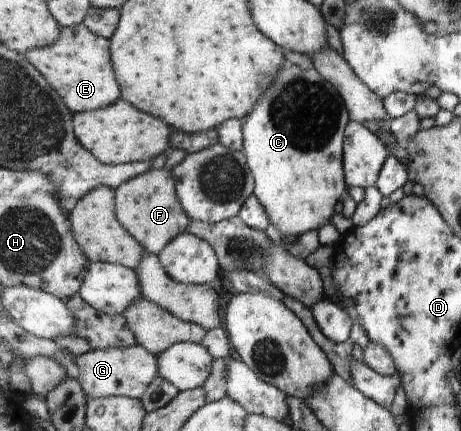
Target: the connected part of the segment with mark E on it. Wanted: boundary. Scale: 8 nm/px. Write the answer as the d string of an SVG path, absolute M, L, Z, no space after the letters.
M85 24L66 27L62 37L52 47L38 47L26 51L31 63L50 81L74 114L96 111L114 105L122 99L122 89L112 59L111 40L96 35Z

